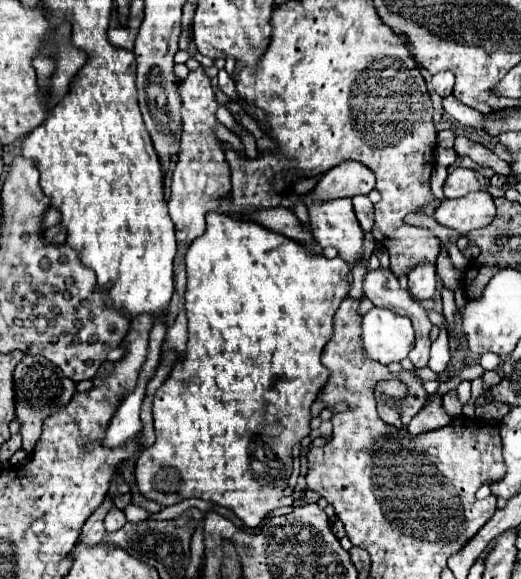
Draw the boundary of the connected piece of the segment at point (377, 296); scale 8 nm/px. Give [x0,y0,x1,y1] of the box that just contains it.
[363,268,431,336]

